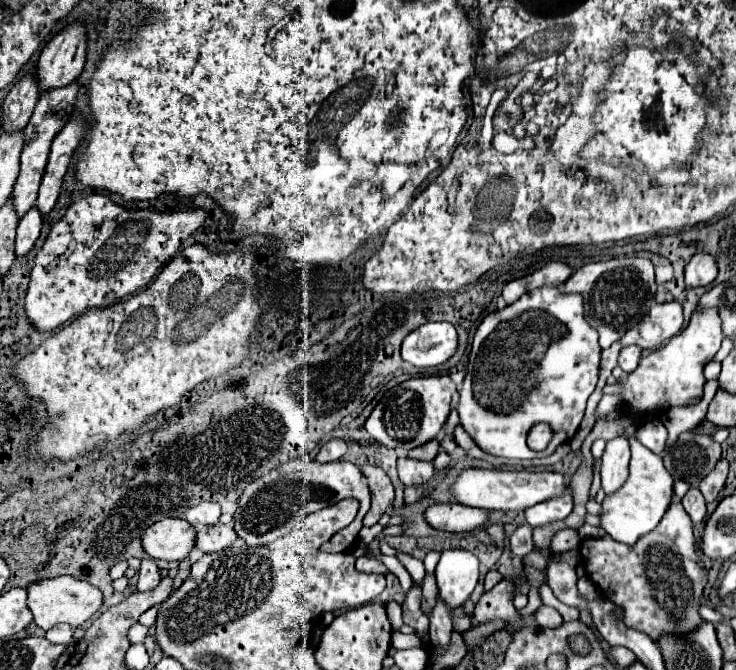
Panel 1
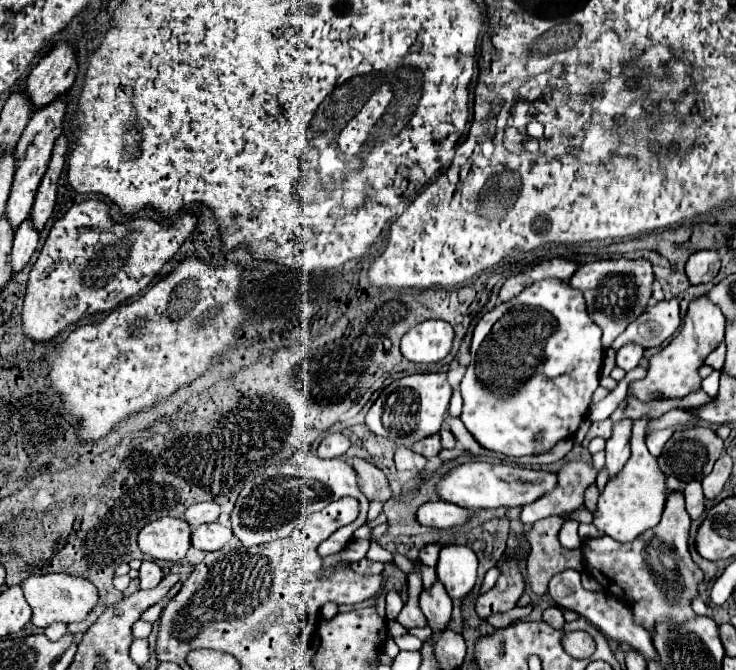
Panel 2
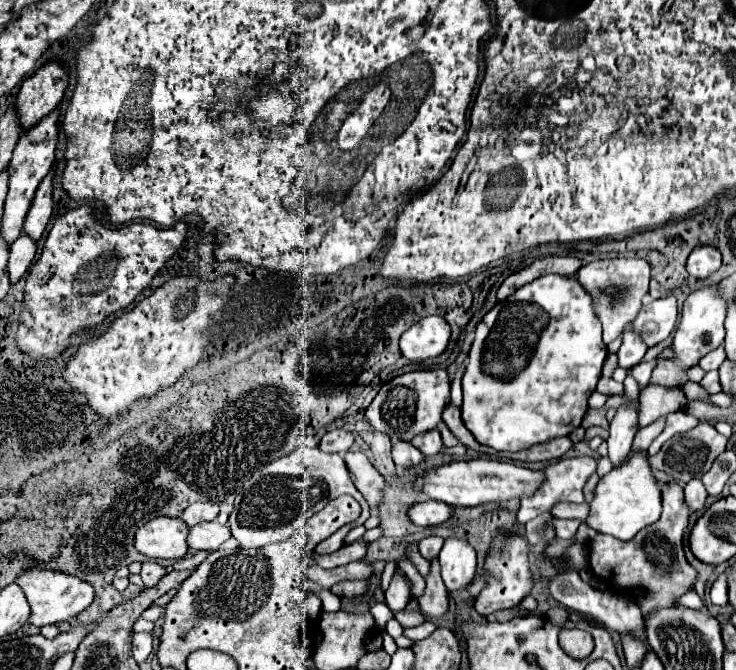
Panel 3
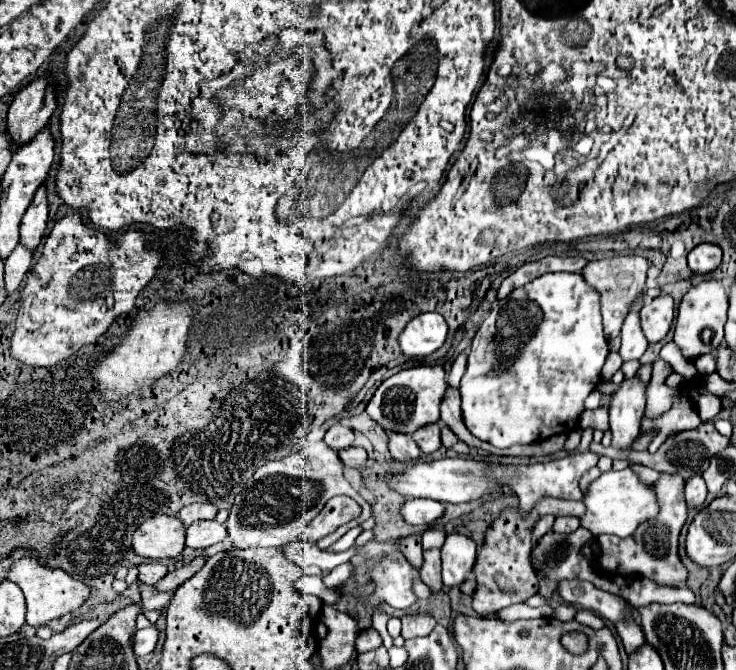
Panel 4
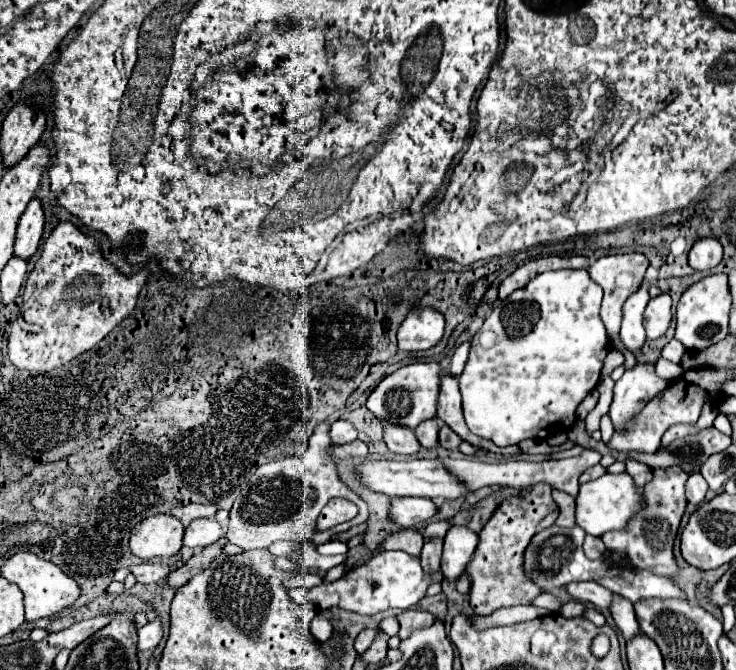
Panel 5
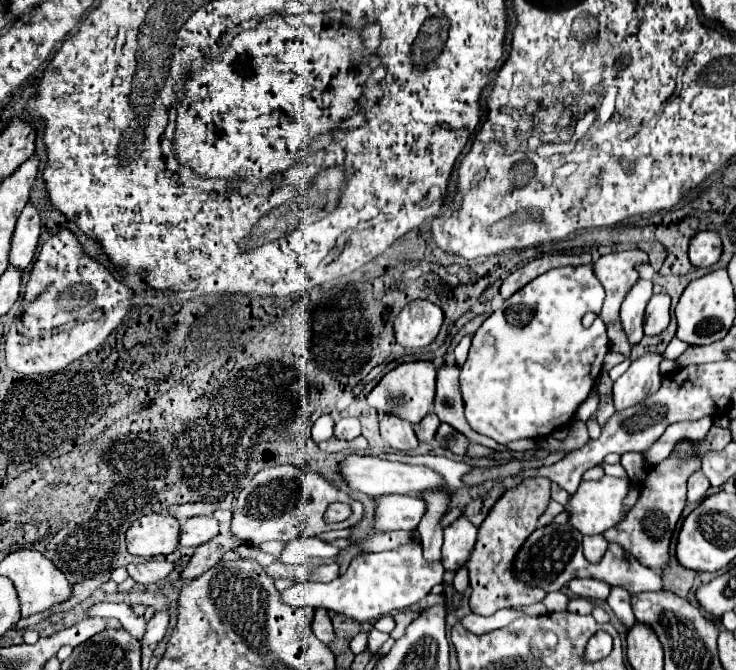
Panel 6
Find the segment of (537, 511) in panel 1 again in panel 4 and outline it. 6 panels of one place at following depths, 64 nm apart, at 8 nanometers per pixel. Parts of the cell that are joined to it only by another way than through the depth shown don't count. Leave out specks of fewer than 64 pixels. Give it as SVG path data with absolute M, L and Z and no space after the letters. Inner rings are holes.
M584 452L584 454L572 454L572 456L566 456L560 460L548 460L548 462L528 464L528 466L526 464L500 464L500 466L492 466L488 472L502 486L508 484L510 490L514 490L518 494L522 512L528 512L538 500L542 500L542 496L554 496L554 498L564 498L564 500L580 500L582 490L578 486L578 480L586 470L596 466L596 462L598 462L598 454Z

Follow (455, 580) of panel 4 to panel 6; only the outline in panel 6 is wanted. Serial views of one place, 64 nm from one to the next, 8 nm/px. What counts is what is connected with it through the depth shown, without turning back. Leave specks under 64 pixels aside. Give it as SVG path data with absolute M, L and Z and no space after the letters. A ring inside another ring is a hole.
M462 514L444 528L442 564L446 570L460 568L476 544L476 526Z

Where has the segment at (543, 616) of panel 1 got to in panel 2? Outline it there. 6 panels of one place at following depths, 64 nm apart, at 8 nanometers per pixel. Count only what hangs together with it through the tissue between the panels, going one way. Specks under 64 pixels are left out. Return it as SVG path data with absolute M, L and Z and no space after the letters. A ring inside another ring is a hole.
M548 608L548 610L544 610L544 620L552 628L556 628L556 630L562 630L562 626L564 626L564 614L562 614L560 608Z

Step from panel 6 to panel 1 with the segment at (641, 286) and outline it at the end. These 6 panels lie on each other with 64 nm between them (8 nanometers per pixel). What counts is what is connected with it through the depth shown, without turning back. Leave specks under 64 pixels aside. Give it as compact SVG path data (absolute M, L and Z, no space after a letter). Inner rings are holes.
M626 346L620 350L620 356L618 356L618 366L624 370L624 372L634 372L638 368L638 362L642 358L642 348L640 346Z

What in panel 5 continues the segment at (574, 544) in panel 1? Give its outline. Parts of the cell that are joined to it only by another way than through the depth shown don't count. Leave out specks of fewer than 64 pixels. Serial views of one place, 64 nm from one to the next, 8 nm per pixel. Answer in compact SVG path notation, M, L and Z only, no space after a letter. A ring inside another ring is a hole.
M552 490L552 498L560 506L560 516L558 516L556 524L564 526L564 528L572 528L574 526L574 498L568 496L566 492L562 494L558 490Z

